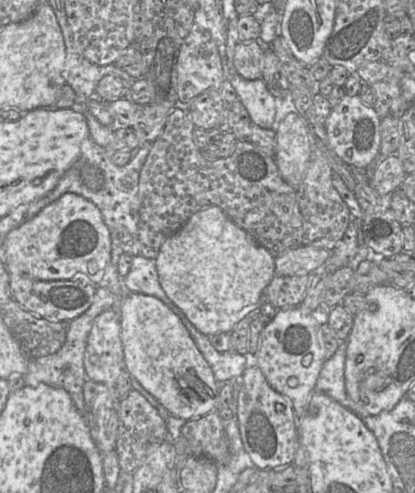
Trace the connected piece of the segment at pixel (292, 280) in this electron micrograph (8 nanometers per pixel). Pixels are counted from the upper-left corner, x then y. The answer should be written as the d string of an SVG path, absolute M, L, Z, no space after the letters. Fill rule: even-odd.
M310 274L275 275L264 290L265 301L277 309L299 306L304 300Z

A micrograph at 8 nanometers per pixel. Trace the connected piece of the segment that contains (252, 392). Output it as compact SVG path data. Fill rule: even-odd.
M256 364L246 367L241 376L237 420L243 447L256 468L276 469L292 464L299 446L292 403L268 384Z

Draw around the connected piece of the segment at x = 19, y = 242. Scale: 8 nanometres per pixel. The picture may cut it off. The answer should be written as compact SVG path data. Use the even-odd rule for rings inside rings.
M65 193L32 219L12 229L3 241L3 261L8 270L21 270L40 280L89 279L99 285L111 259L111 236L99 208L75 193Z

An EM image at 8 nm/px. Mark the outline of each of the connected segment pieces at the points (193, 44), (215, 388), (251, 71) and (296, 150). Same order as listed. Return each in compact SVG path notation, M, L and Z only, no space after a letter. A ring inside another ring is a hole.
M193 23L185 37L177 60L177 93L179 101L189 103L208 88L220 88L224 80L222 62L211 33L198 23Z
M136 292L119 300L114 310L120 319L126 371L174 416L189 420L215 411L219 388L229 382L215 380L179 317L160 299Z
M239 41L234 50L233 63L236 71L245 79L262 78L265 50L254 41Z
M291 112L276 131L275 162L283 180L296 191L308 168L311 153L309 128L297 112Z

